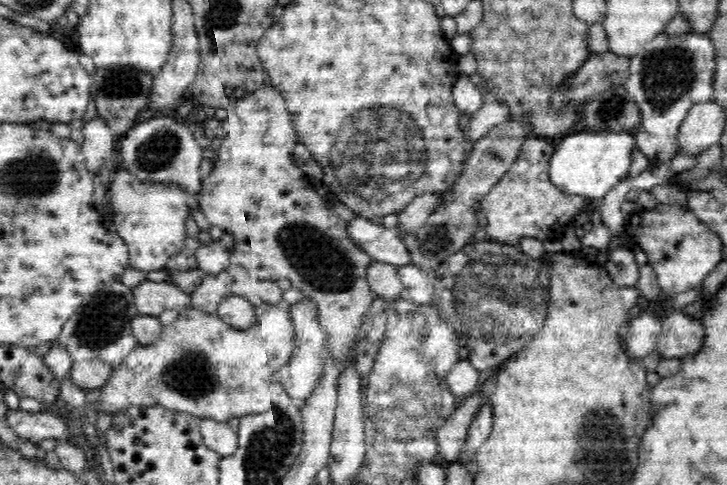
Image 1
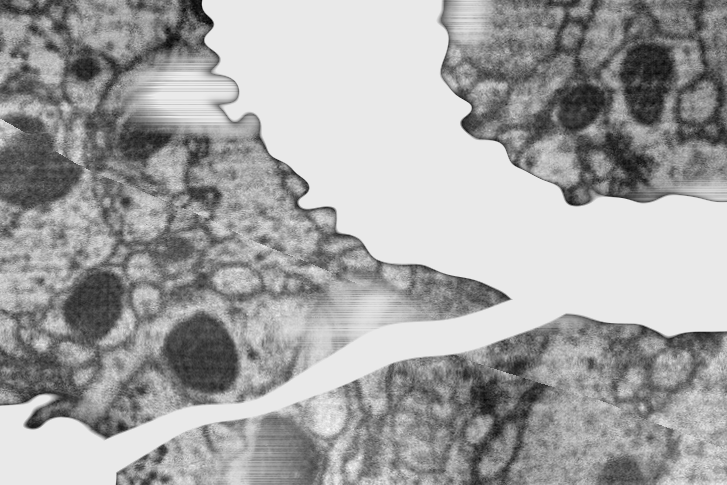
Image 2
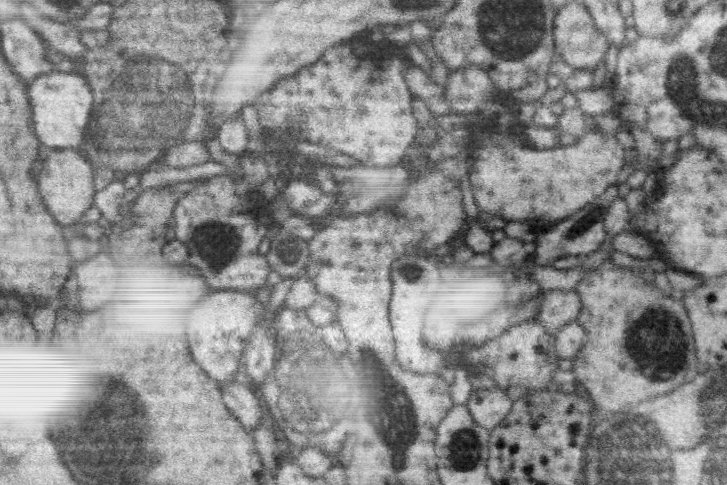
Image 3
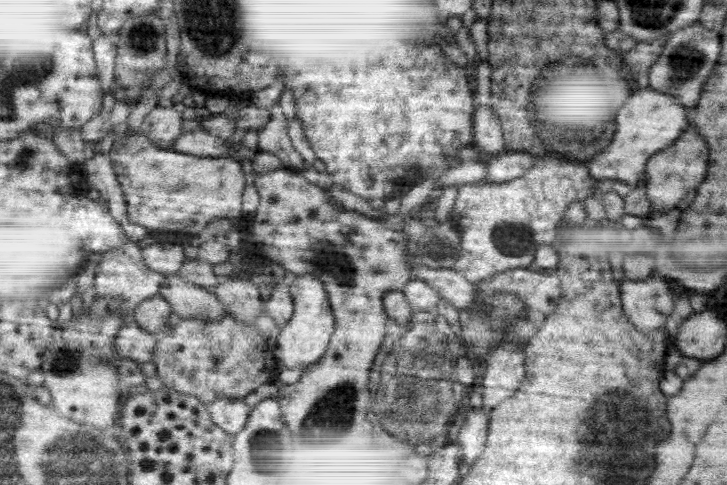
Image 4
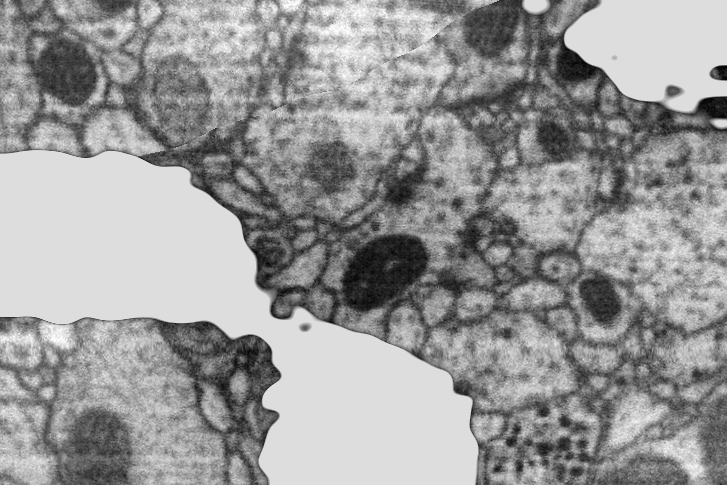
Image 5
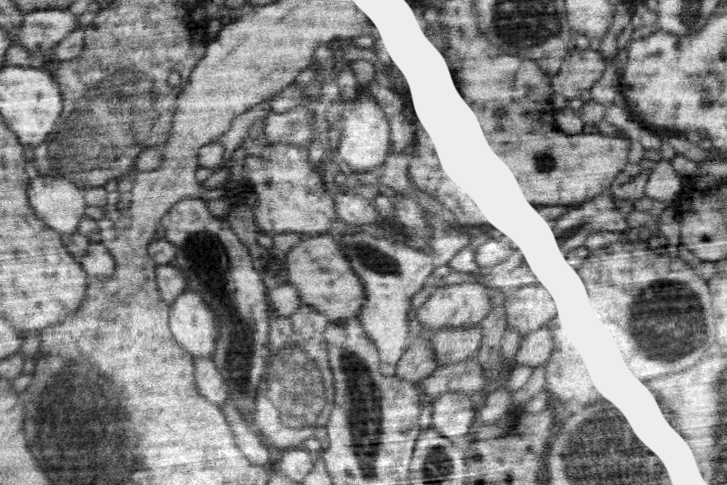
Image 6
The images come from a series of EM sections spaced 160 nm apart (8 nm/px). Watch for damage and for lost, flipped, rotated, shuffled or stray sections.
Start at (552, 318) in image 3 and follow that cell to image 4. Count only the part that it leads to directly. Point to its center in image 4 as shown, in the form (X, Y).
(153, 315)

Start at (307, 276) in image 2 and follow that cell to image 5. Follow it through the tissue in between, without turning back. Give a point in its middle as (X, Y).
(426, 237)

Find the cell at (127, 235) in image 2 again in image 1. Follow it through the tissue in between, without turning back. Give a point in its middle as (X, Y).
(150, 216)

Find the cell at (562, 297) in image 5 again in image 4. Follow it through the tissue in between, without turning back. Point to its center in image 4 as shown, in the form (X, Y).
(191, 302)

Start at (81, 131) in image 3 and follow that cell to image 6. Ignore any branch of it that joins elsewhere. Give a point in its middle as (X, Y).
(28, 98)

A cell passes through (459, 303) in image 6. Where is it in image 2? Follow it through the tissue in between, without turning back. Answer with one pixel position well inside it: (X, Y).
(236, 281)

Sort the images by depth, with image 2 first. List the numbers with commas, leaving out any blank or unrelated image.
2, 1, 5, 4, 3, 6

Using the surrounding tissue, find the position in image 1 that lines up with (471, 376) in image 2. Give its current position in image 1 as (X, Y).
(449, 340)

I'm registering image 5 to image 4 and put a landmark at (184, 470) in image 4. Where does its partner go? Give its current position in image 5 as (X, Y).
(524, 475)

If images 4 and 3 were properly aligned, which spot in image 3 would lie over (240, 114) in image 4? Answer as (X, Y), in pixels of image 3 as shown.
(486, 114)

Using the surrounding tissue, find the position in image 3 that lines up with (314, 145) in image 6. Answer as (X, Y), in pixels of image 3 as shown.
(330, 135)

